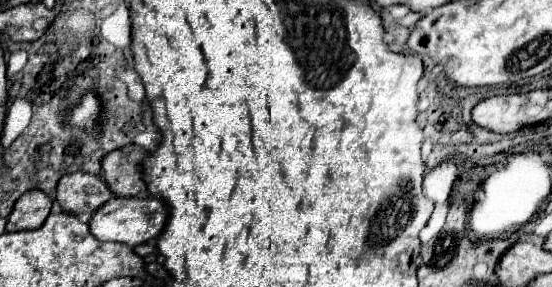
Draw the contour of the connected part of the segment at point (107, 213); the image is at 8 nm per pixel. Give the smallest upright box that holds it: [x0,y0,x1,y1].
[89,198,171,248]

